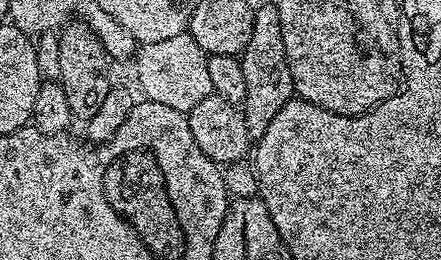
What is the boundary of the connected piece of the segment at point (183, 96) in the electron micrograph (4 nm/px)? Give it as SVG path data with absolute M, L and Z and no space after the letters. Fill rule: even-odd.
M188 32L168 37L163 41L141 44L134 57L141 94L149 102L188 112L206 96L213 94L210 73L207 72L207 60L205 51Z

